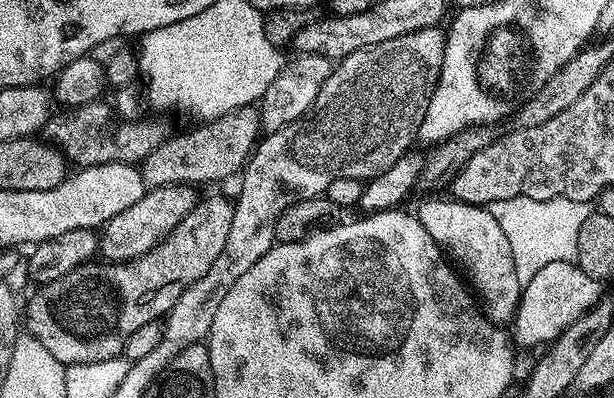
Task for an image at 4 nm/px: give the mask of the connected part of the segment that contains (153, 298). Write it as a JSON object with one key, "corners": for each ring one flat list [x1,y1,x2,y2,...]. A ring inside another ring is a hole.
{"corners":[[211,195,208,197,208,199,207,196,200,198,198,205,195,206,195,208,189,213,189,217,185,217,185,221,181,221,181,225,177,225,177,229,173,229,171,232,169,232,169,234,166,235,165,238,163,238,157,246,155,246,153,249,149,249,149,253,145,253,144,255,141,255,136,259,124,259,122,261,92,261,90,263,83,263,77,269,73,269,69,273,65,273,65,277,57,277,57,281,49,281,48,283,42,284,42,286,38,288,39,292,37,292,36,295,28,301,28,303,26,300,26,330,36,339,38,345,44,346,45,349,47,349,49,353,53,355,53,357,59,359,60,362,66,365,73,363,92,363,93,361,109,361,110,359,120,358,120,356,122,356,124,352,126,352,129,337,133,337,133,333,137,333,137,329,141,329,141,325,149,325,149,321,153,321,154,319,162,320,164,316,166,316,167,312,173,309,173,305,177,301,177,297,181,297,181,293,185,293,185,289,189,289,189,285,193,285,193,281,201,281,201,277,205,277,205,273,209,273,209,268,213,265,213,261,217,261,217,256,219,256,219,254,221,253,221,248,224,247,226,239,229,238,229,224,231,224,231,222,233,222,233,203,230,198,222,199,222,197,219,195]]}

